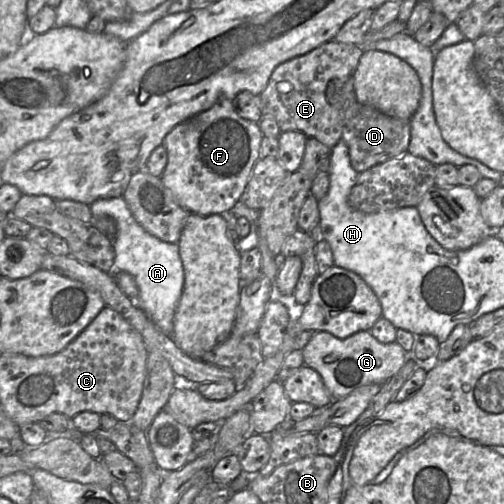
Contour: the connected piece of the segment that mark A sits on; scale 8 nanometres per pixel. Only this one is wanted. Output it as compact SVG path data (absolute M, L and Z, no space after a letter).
M122 196L96 200L89 208L93 220L104 216L114 219L116 234L111 238L113 270L133 276L138 288L136 305L160 331L171 336L174 314L184 285L183 264L177 243L163 242L145 231L133 218Z

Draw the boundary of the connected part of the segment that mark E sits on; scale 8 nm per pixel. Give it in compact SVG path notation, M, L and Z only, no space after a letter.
M335 40L278 65L272 72L266 88L259 95L262 115L270 115L282 132L300 131L333 148L342 137L342 122L337 110L327 101L326 88L333 80L346 81L356 70L363 55L354 44Z

